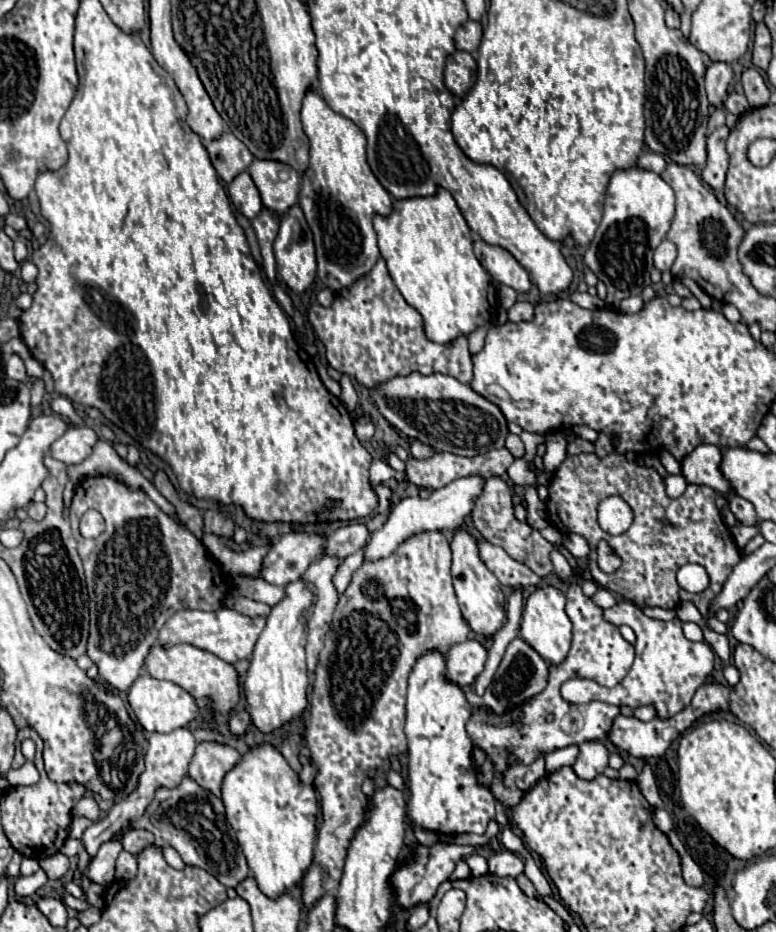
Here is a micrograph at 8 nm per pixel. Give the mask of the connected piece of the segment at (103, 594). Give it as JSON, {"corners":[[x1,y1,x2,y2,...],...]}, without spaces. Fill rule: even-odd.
{"corners":[[108,476,86,478,78,484,72,508,70,508,72,534,78,542,78,554,86,570,88,586,88,608,90,608,90,636,88,636,88,658,98,666,98,674,118,690,128,690,132,682,140,676,144,658,150,646,158,640,158,630,166,622,170,608,174,610,218,610,222,590,218,586,220,576,216,574,216,564,208,558,206,548,196,540,184,526,164,514,144,490,130,490],[86,510,98,510,106,520,106,530,94,538,86,540,78,532,78,520]]}

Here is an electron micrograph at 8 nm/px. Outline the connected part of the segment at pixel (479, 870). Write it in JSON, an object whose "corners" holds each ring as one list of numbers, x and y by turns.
{"corners":[[472,854,470,858,466,858,470,870,472,870,472,876,484,876,488,874,488,864,486,864,486,858,480,856,480,854]]}

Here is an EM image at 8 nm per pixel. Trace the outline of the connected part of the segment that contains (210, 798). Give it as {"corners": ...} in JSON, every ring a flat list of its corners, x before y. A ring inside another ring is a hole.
{"corners":[[184,778,182,784,174,790,160,788,154,796,154,802,146,808,144,816,136,822,130,822,134,828,146,828,156,836,156,846,172,846,180,852,184,864,196,866,212,874,226,888,236,888,250,870,246,858,238,846,232,826,228,826,224,816,224,804,220,798,200,788,192,778],[160,794,168,794,166,800,158,800]]}

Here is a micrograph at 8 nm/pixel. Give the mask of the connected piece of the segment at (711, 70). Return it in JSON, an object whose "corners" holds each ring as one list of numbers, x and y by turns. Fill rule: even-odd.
{"corners":[[712,62,706,70,706,92,714,106,720,106,728,94,728,84,734,78,734,70,728,62]]}

